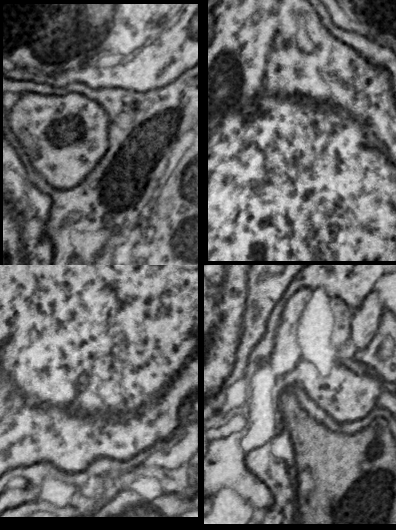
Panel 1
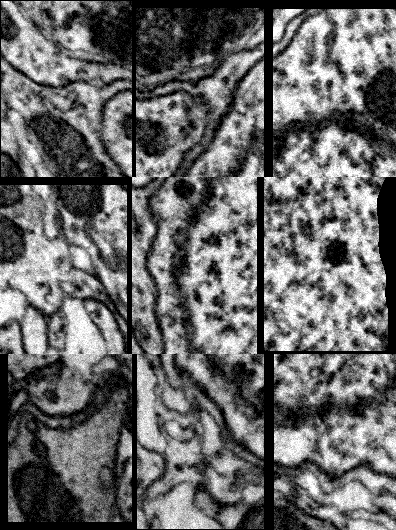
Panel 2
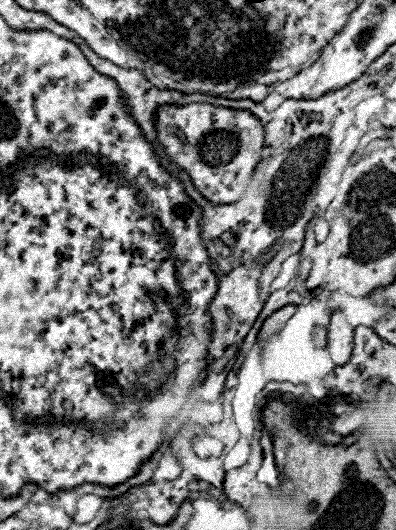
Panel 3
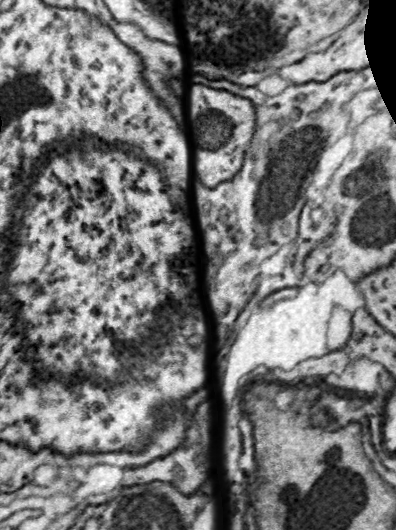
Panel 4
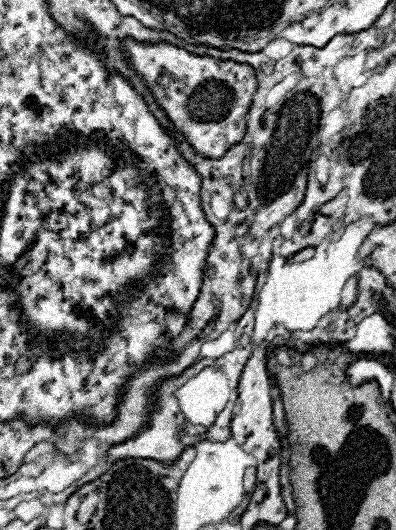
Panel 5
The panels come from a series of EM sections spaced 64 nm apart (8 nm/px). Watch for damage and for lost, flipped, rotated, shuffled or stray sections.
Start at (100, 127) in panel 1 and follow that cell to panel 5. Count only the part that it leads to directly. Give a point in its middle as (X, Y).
(209, 98)

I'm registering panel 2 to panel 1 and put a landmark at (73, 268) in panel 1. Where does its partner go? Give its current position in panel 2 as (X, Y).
(312, 279)

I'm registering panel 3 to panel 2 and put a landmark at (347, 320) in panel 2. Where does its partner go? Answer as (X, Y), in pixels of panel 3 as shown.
(27, 351)

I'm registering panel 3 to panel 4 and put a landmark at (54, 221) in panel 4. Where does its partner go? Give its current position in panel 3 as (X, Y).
(16, 252)

